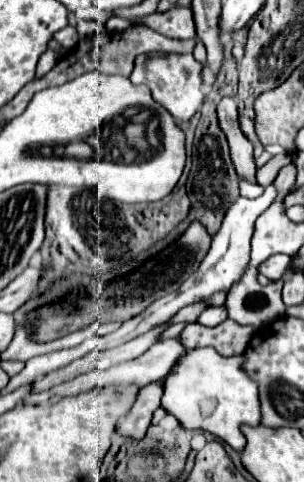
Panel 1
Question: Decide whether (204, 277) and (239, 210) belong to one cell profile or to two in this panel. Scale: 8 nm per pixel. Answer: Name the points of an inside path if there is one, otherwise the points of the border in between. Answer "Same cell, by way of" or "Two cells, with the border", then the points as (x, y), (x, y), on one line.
Same cell, by way of (227, 276)

